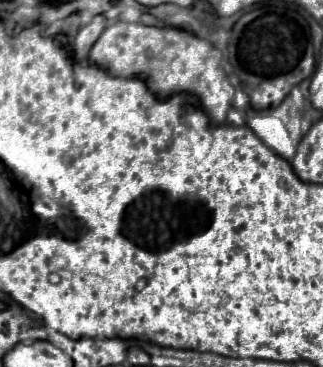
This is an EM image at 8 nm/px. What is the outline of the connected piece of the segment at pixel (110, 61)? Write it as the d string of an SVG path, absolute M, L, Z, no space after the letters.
M122 23L104 29L88 55L88 65L98 65L110 77L140 77L146 83L148 91L158 99L168 99L176 95L176 91L188 91L196 97L200 109L208 115L210 125L226 123L226 113L234 97L234 87L228 83L228 79L224 79L220 61L222 53L218 49L190 33Z

